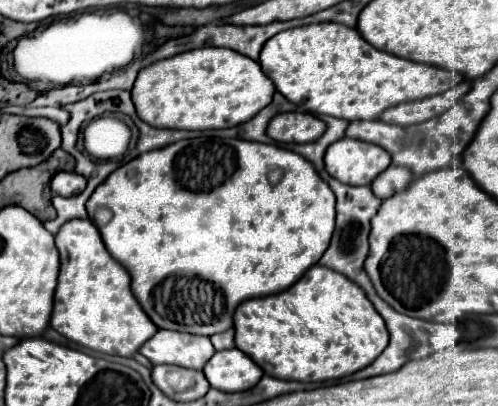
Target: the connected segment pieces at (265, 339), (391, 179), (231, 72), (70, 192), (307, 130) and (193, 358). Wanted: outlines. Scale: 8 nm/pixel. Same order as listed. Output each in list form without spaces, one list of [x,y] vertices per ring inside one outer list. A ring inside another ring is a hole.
[[[311,266],[281,294],[251,298],[235,310],[235,346],[251,356],[265,374],[281,380],[327,382],[369,366],[389,344],[383,318],[347,276]]]
[[[389,166],[385,172],[381,172],[381,176],[377,176],[377,180],[373,180],[371,190],[377,198],[385,200],[389,196],[393,196],[395,192],[401,192],[409,186],[411,182],[411,172],[407,168],[401,166]]]
[[[199,48],[153,62],[151,66],[145,66],[139,72],[135,86],[131,90],[137,116],[153,128],[171,128],[171,130],[211,130],[243,124],[245,120],[251,120],[261,108],[265,108],[273,100],[273,94],[275,86],[263,74],[261,66],[229,48]]]
[[[59,172],[51,180],[51,190],[57,196],[77,196],[85,190],[87,180],[75,172]]]
[[[287,112],[275,116],[267,126],[267,136],[275,142],[313,142],[325,132],[325,122],[307,112]]]
[[[159,330],[141,348],[153,364],[175,364],[193,370],[203,370],[203,366],[215,354],[215,348],[207,336]]]

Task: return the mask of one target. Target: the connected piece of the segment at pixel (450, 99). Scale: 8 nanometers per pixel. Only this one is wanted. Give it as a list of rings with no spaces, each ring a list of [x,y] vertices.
[[[465,80],[461,84],[457,84],[455,88],[437,94],[437,96],[429,96],[423,100],[415,100],[415,102],[403,102],[397,104],[393,108],[387,108],[379,120],[389,122],[389,124],[397,124],[397,126],[411,126],[411,124],[421,124],[425,120],[431,120],[433,116],[439,116],[441,112],[449,110],[463,94],[467,94],[471,90],[471,84]]]

